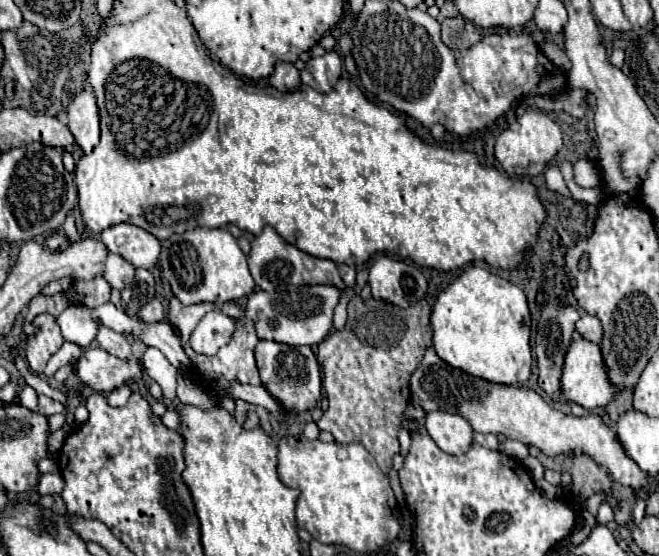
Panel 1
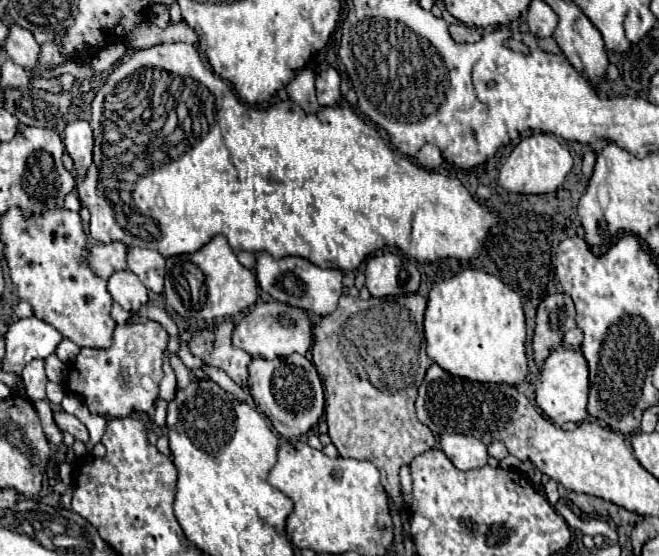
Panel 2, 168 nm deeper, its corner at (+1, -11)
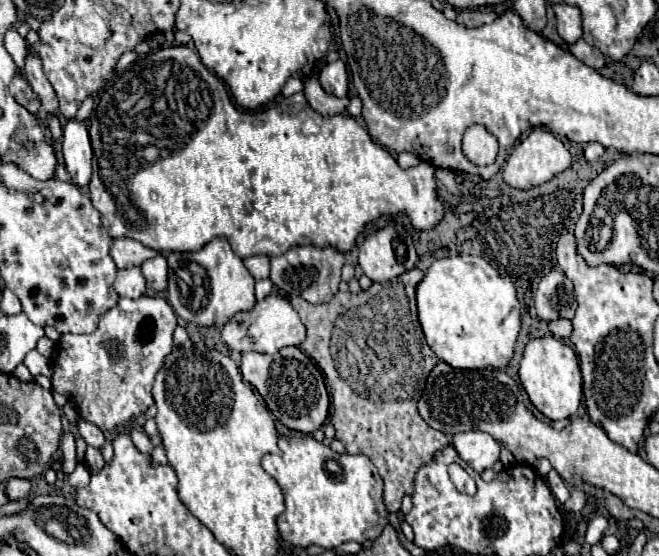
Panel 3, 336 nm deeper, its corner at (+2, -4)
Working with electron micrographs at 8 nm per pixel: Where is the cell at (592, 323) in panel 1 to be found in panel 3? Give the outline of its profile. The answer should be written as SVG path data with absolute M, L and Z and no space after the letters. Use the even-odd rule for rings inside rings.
M558 318L558 320L548 322L548 328L550 328L550 332L552 332L556 338L568 338L570 332L572 332L570 320L564 320L564 318Z

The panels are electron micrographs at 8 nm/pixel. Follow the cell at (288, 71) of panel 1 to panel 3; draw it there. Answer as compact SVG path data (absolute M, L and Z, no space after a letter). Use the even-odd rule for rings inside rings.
M308 76L304 80L304 94L308 98L308 104L322 116L336 116L346 112L350 100L348 98L338 98L338 96L330 96L322 90L320 82L316 76Z

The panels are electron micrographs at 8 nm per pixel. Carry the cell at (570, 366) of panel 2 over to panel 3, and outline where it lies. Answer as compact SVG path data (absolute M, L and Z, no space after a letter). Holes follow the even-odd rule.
M554 336L530 340L524 348L518 376L530 402L546 418L564 420L576 414L582 400L582 374L580 374L576 352L562 340L556 340Z

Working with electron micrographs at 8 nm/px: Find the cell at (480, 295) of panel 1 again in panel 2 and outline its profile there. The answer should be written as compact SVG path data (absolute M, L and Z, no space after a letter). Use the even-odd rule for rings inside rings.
M465 269L433 285L425 311L425 341L427 355L451 375L507 385L519 385L527 377L523 301L481 269Z

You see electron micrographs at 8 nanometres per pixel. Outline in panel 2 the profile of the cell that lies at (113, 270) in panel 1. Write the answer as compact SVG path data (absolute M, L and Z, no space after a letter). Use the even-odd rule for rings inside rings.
M115 271L107 279L107 289L125 311L137 311L143 305L147 305L147 289L139 281L139 277L131 271Z

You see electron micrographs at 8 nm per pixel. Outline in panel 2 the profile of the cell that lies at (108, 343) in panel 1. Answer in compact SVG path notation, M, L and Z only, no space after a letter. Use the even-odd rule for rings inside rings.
M11 209L1 217L1 235L11 279L19 297L33 305L35 317L59 329L79 347L109 349L117 325L109 315L113 299L105 279L95 277L81 259L87 237L79 213L67 209L47 211L25 221L19 211Z

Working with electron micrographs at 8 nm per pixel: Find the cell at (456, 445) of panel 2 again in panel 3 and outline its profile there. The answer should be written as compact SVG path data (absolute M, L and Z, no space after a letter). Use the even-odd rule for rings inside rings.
M480 430L456 434L454 448L462 456L462 460L476 472L492 468L494 462L500 458L500 442L496 442L490 434Z

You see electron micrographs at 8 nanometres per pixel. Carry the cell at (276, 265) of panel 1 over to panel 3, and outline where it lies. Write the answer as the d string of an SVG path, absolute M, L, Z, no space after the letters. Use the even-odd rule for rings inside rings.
M294 246L282 256L272 256L270 266L270 280L274 282L274 286L286 290L292 296L302 296L310 304L322 304L326 300L332 300L332 296L338 292L344 252L336 250L334 246Z

